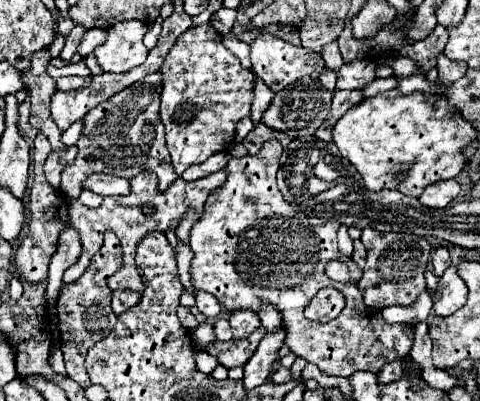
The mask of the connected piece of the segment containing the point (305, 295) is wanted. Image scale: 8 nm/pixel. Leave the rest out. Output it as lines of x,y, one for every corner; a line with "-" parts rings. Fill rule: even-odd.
269,140
269,142
263,144
263,148
261,148
261,152
259,152
257,156
243,156
243,158
231,158
231,160
229,160
229,164
227,164
227,172
229,172
229,174
227,174
225,184
223,184
221,188
217,188
213,194
209,194
201,218
199,218
199,220
195,222
195,226
191,228
189,244
191,244
191,250
193,250
193,254
195,254
193,260
191,260
191,270
189,270
189,274
191,274
191,284
193,284
195,290
205,290
205,292
213,294
213,296
221,302
221,306
223,306
225,310
231,310
231,312
233,312
233,310
239,310
239,308
251,308
251,310
257,310
263,302
269,302
269,304
277,306
277,310
279,310
281,316
283,316
285,328
287,328
287,340
285,340
285,342
287,342
289,350
295,352
297,356
305,358
309,364
319,366
319,370
325,372
325,374
331,374
331,376
351,376
353,372
359,372
359,370
367,370
367,372
377,374
377,372
381,372
383,364
393,362
393,360
399,360
399,358
407,358
407,356
409,356
409,350
411,350
411,344
413,344
413,334
415,334
415,330
413,330
411,324
387,324
387,322
383,320
383,316
381,316
379,310
365,306
363,296
361,296
361,290
359,290
355,284
333,282
333,280
329,280
329,278
325,276
325,262
329,262
329,260
341,260
341,262
347,262
353,280
359,280
361,274
363,274
363,270
351,260
351,256
345,256
345,254
339,252
339,248
337,248
337,228
339,228
341,224
339,224
337,220
321,220
321,218
305,216
305,214
301,214
301,212
295,212
295,208
283,200
283,194
279,192
279,186
277,186
277,170
279,170
279,158
281,158
281,152
283,152
283,146
281,146
277,140
-
327,286
339,290
339,292
345,296
345,308
343,308
343,312
341,312
333,322
317,324
317,322
305,318
305,316
303,316
303,310
307,308
309,300
311,300
321,288
327,288

